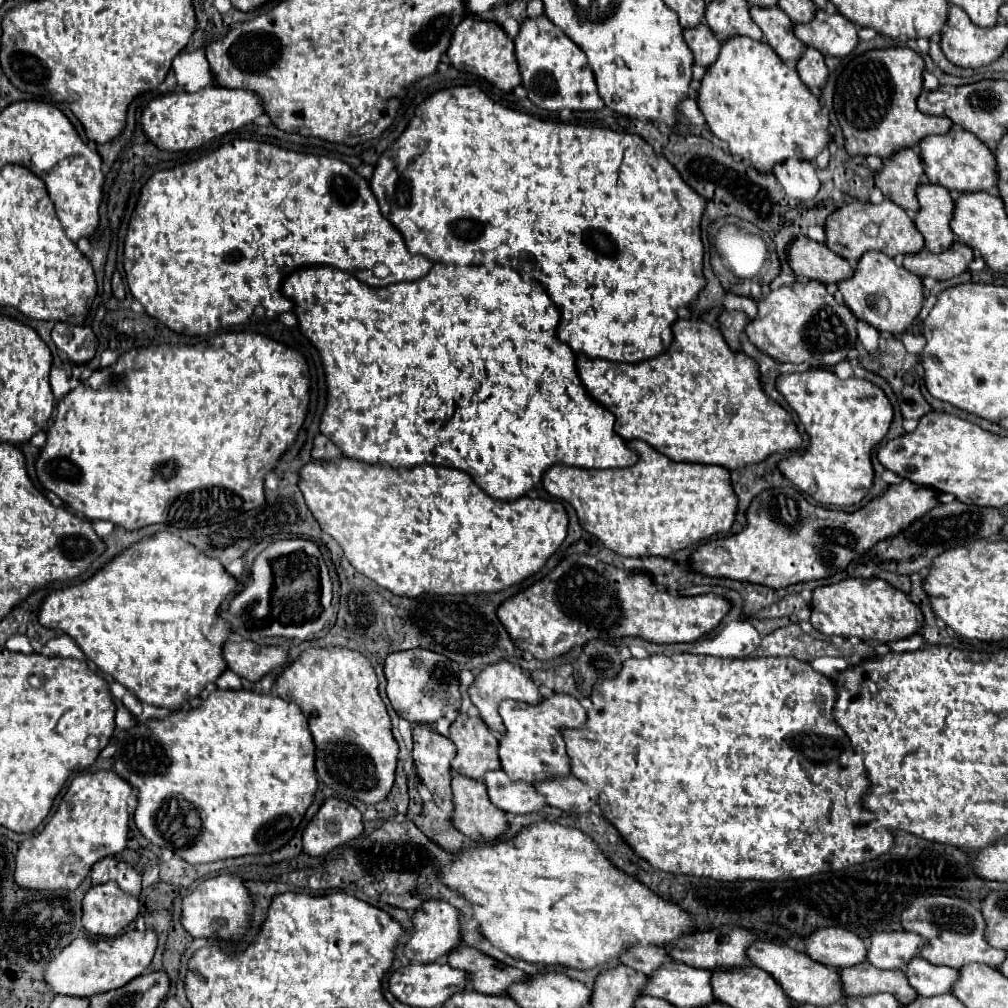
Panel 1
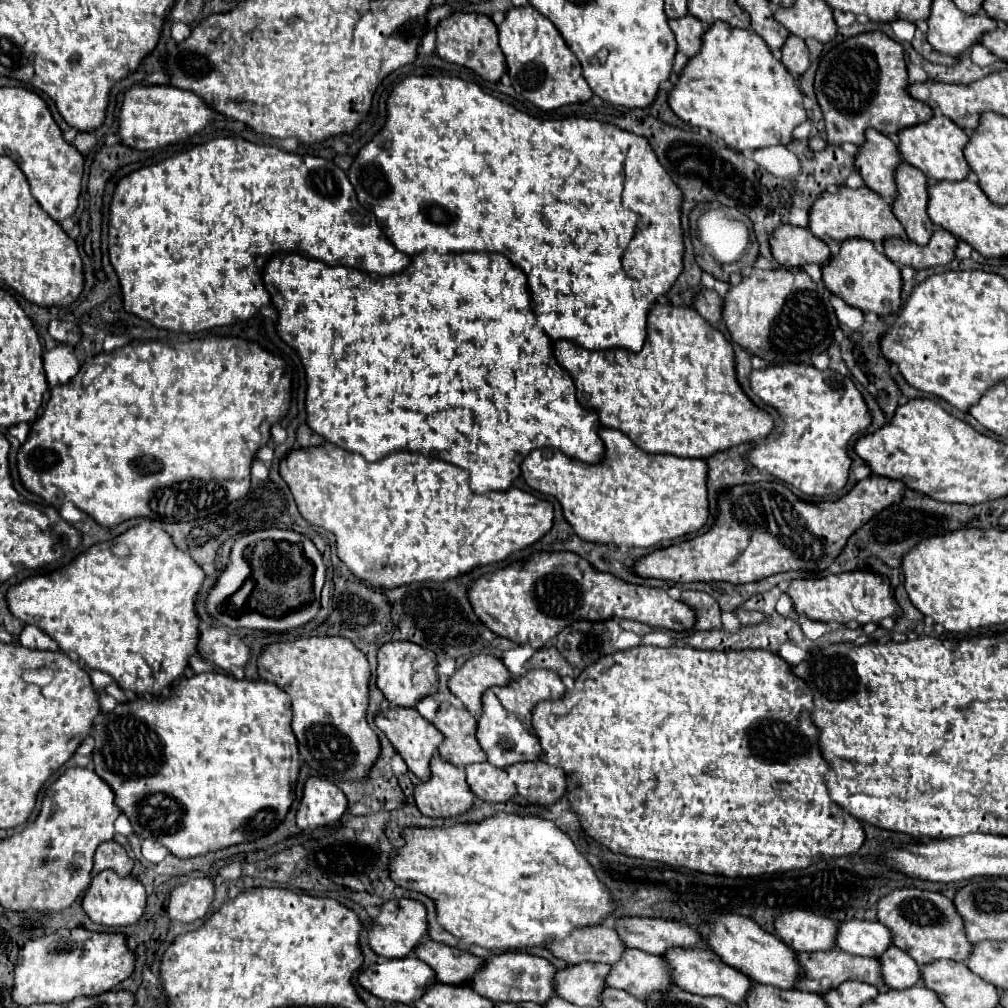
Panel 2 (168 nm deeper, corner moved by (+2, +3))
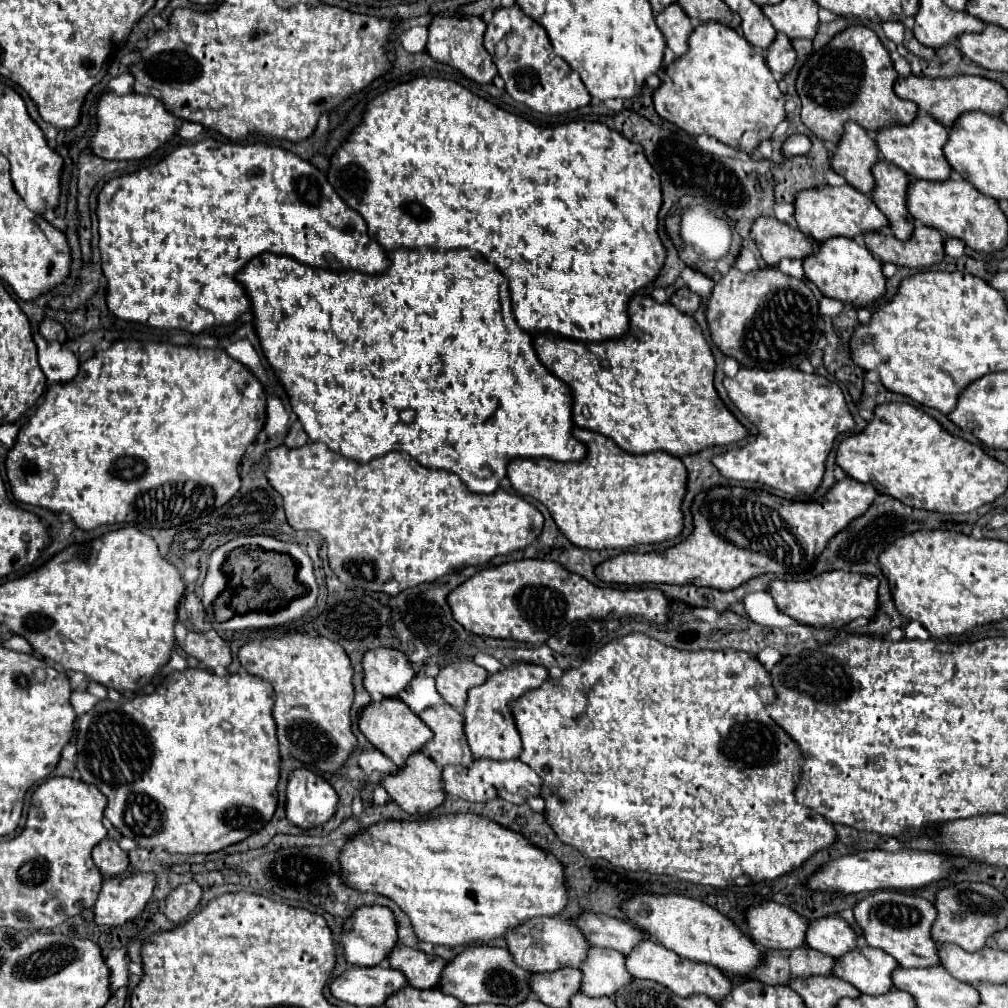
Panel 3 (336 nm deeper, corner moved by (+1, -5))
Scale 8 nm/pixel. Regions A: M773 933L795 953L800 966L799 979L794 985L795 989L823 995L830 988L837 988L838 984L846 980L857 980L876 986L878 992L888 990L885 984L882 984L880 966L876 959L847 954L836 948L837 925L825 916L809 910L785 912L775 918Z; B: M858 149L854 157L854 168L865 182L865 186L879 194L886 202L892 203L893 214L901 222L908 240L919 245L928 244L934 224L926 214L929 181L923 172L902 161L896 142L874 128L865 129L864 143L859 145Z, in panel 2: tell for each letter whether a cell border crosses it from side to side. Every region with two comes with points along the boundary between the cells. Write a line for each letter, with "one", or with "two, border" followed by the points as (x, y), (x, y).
A: two, border (835, 948), (817, 951), (794, 951)
B: two, border (902, 161), (893, 172), (893, 183), (896, 192), (892, 202)

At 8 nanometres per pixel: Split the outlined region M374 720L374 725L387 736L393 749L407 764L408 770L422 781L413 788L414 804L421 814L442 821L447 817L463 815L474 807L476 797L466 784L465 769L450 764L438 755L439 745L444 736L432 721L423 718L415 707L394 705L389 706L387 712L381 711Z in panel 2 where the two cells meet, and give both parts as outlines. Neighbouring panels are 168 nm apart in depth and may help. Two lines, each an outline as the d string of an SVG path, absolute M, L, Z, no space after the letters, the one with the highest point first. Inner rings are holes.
M391 705L387 712L381 711L374 720L374 725L387 736L391 745L393 745L393 749L407 764L408 770L413 772L419 780L428 781L430 778L429 762L431 757L438 753L439 745L444 740L441 731L435 727L432 721L423 718L415 707Z
M435 753L429 762L429 771L429 780L422 781L421 784L413 788L414 804L421 814L442 821L447 817L463 815L474 807L476 797L466 784L464 768L450 764L447 760L441 759L441 755Z

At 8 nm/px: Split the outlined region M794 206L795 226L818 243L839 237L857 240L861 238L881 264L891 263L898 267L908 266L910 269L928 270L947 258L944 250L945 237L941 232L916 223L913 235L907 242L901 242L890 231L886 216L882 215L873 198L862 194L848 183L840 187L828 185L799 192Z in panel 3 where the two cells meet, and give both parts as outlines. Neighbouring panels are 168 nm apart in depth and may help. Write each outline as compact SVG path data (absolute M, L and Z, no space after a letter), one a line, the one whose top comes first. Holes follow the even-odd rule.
M848 183L840 187L828 185L799 192L794 206L795 226L818 243L839 237L860 240L863 234L889 229L886 216L882 215L873 198L862 194Z
M918 223L907 242L898 240L890 229L863 234L861 240L883 265L891 263L898 267L928 270L947 258L942 233Z

